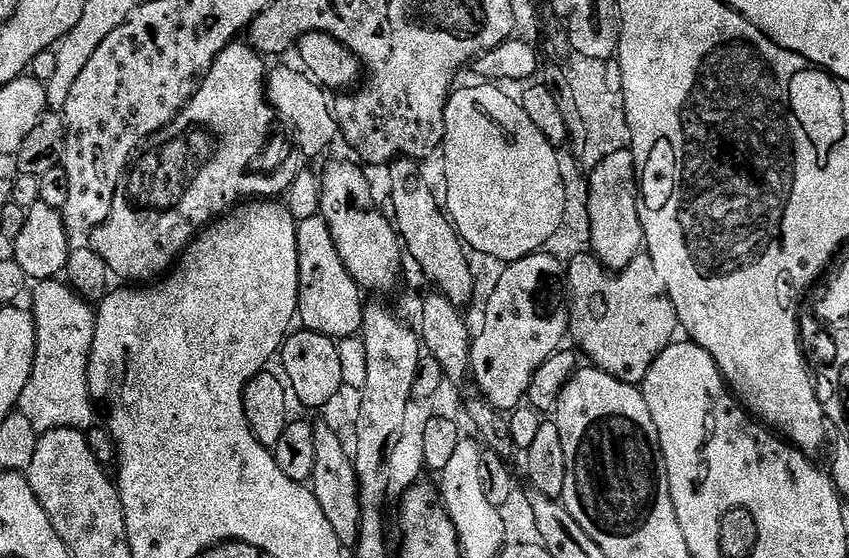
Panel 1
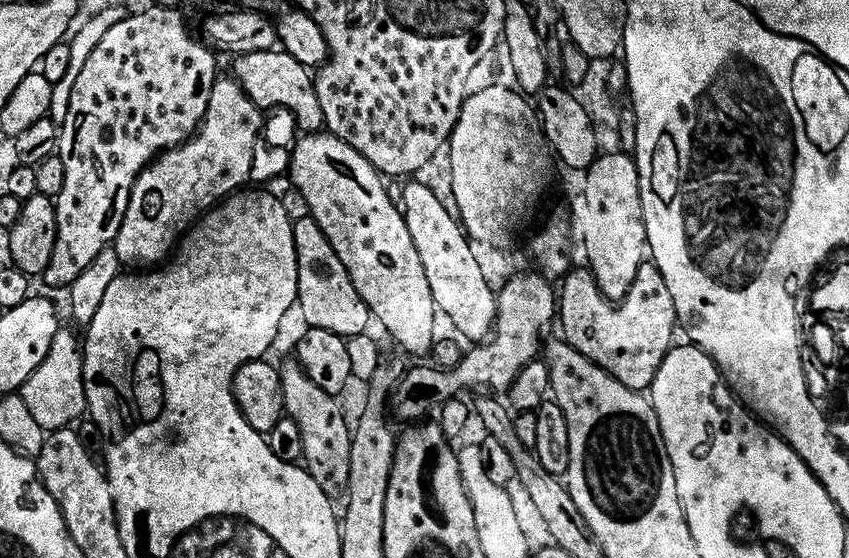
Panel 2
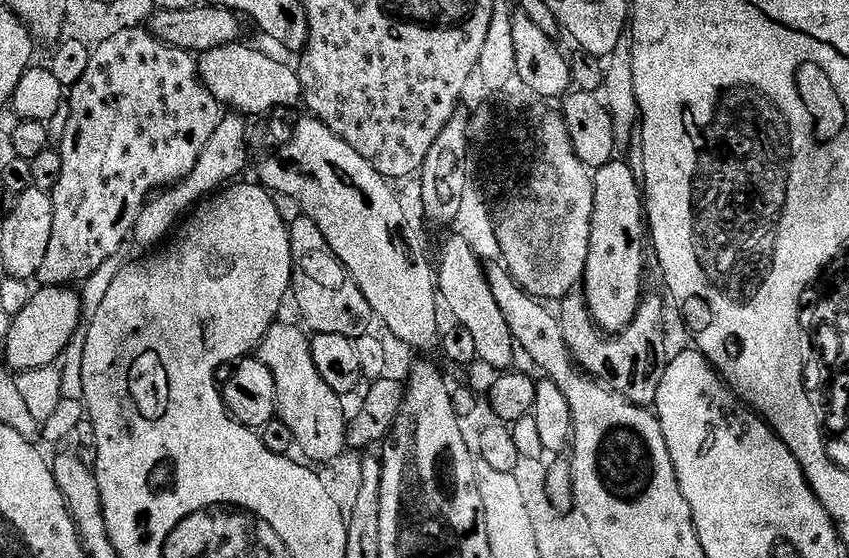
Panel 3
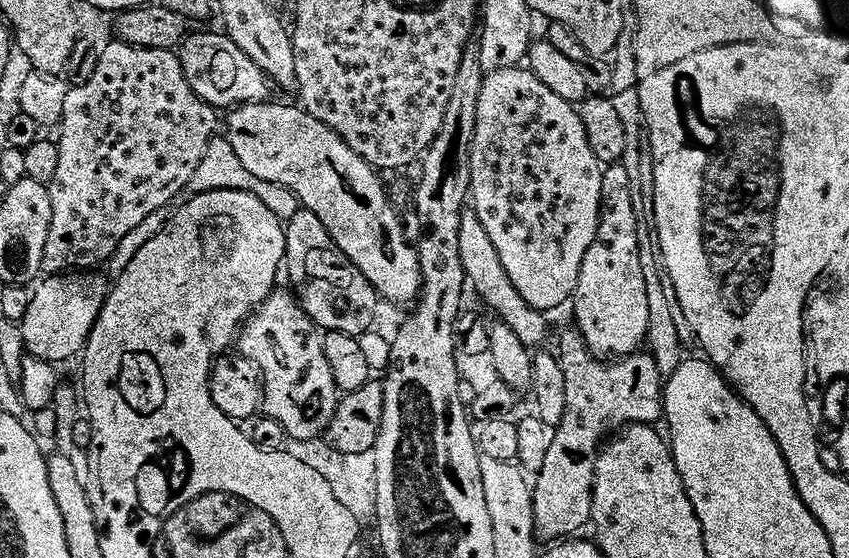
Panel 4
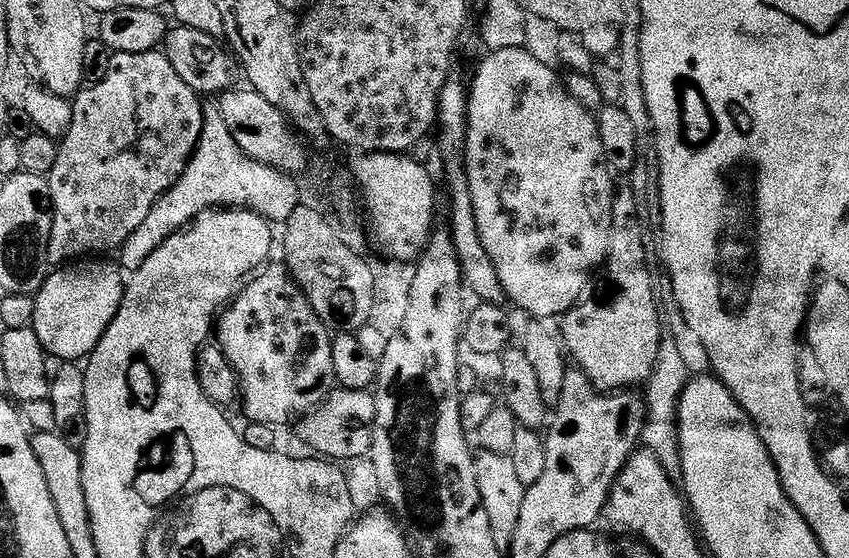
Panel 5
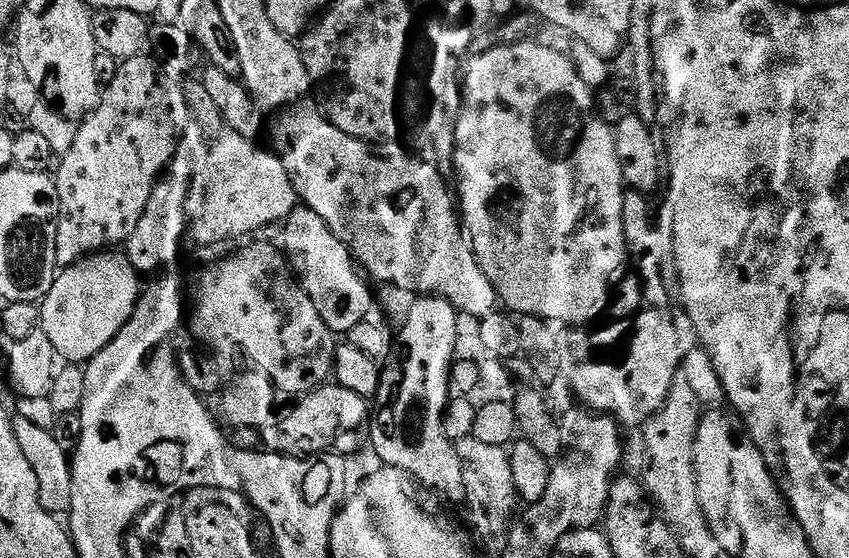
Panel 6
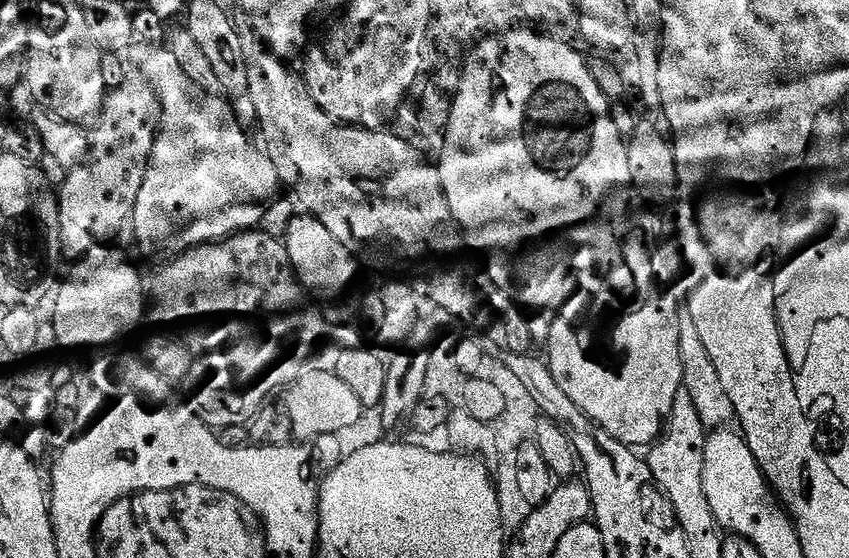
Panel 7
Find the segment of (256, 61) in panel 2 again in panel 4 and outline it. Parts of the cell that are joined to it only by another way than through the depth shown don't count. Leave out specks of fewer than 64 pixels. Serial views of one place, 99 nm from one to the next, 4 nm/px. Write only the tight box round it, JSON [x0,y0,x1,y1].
[178,33,272,110]

